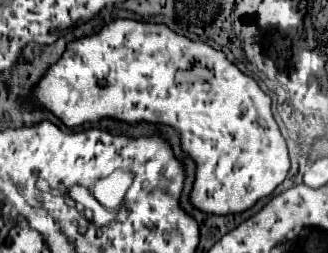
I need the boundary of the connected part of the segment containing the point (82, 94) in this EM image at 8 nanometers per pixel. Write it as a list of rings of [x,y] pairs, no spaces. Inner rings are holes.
[[[115,20],[99,34],[71,42],[63,58],[41,78],[33,100],[43,104],[69,128],[75,128],[83,122],[97,122],[103,116],[111,116],[129,124],[151,122],[179,128],[183,150],[199,164],[191,202],[203,212],[243,212],[257,200],[271,196],[271,192],[285,180],[289,172],[287,146],[277,122],[273,120],[271,98],[251,76],[245,76],[233,62],[229,62],[223,52],[203,42],[191,42],[167,26],[143,24],[137,20]],[[201,68],[205,68],[209,74],[203,74]]]

